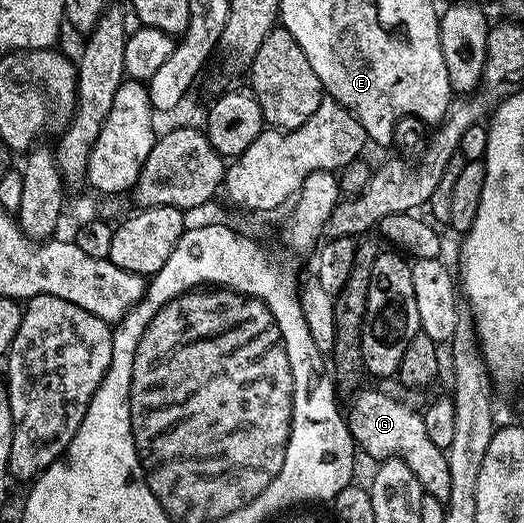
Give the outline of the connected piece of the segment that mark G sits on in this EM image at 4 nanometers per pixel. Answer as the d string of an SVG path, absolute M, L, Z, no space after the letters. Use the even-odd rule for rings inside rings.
M364 387L350 397L351 405L345 408L347 429L355 439L360 453L368 452L375 462L392 458L403 460L413 474L417 474L417 482L421 482L424 493L446 502L449 498L449 466L444 449L433 446L433 441L425 431L422 415L414 412L407 404L378 392L375 388Z

